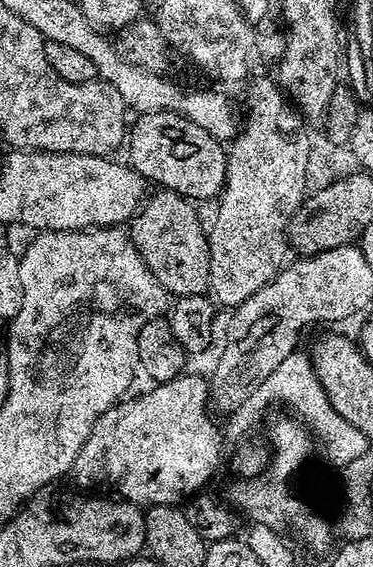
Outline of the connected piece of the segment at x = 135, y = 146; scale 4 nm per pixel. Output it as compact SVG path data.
M175 111L152 112L135 117L128 130L129 146L129 165L155 187L171 190L183 198L199 200L217 199L226 185L226 150L223 143Z

